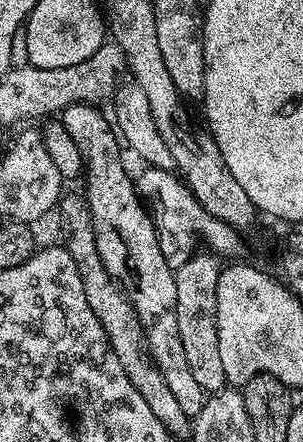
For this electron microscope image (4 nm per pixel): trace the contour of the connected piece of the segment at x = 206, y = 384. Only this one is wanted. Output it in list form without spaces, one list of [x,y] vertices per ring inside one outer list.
[[[210,251],[191,252],[183,265],[174,270],[176,279],[176,327],[180,327],[180,343],[188,358],[188,368],[206,394],[227,388],[224,366],[220,359],[220,335],[216,335],[216,283],[220,261]]]

